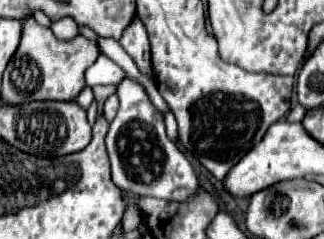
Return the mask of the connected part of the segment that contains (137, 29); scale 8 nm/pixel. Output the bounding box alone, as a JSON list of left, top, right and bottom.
[120,16,154,78]

